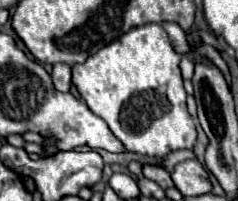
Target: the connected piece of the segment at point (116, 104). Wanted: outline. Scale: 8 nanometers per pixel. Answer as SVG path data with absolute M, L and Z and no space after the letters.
M144 24L140 28L132 28L112 44L104 46L100 52L90 56L84 64L72 66L72 82L78 88L80 98L88 104L88 108L94 114L98 114L108 124L112 134L124 144L126 150L152 156L152 158L164 158L174 150L192 148L196 142L196 126L192 122L192 116L186 110L186 92L178 68L180 58L182 56L174 52L160 24Z

